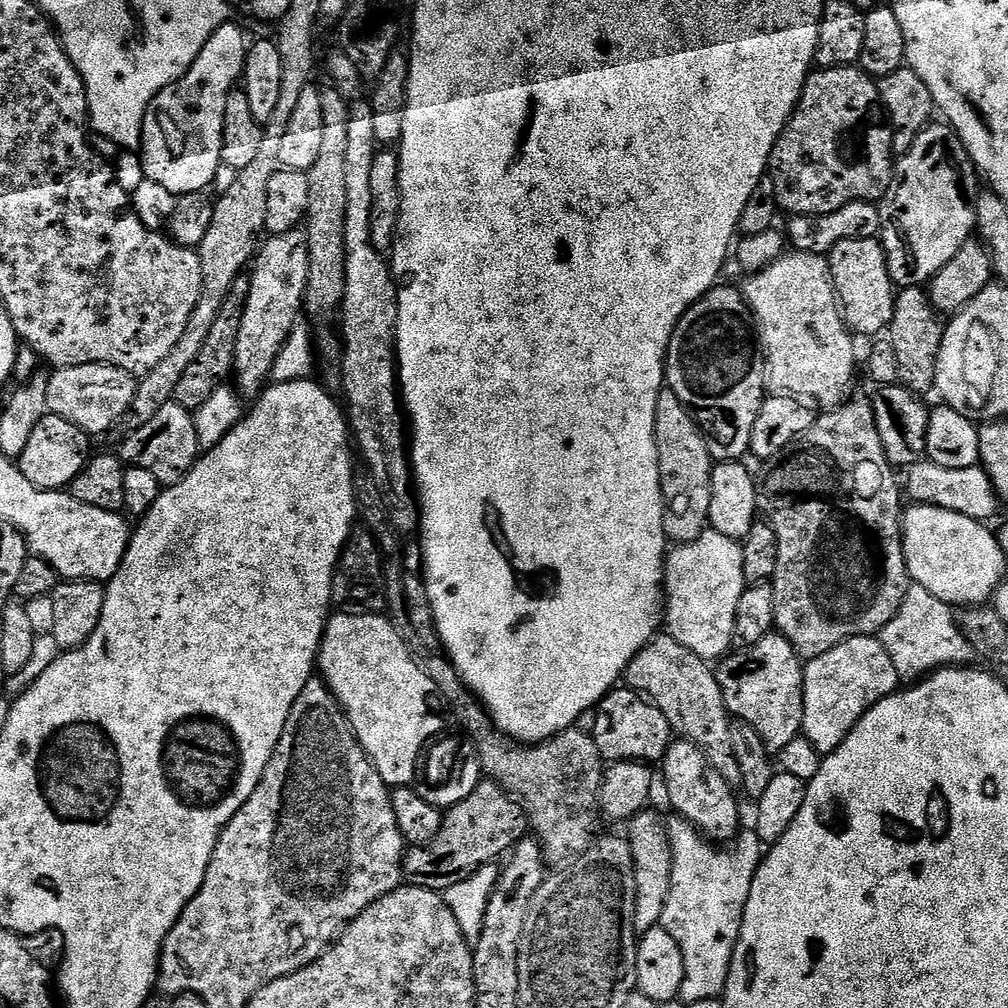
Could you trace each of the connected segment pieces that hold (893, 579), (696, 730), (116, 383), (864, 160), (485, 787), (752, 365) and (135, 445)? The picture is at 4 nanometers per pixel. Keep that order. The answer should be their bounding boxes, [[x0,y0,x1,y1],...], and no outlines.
[[756,395,910,658],[626,634,740,786],[48,364,138,432],[770,66,893,216],[403,778,530,882],[667,286,766,462],[118,402,202,486]]

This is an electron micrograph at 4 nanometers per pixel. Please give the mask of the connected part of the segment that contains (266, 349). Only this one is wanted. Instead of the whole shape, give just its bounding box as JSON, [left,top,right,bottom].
[234,230,310,398]

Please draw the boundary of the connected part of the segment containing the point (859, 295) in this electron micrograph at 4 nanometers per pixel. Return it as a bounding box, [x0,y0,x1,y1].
[828,238,897,337]

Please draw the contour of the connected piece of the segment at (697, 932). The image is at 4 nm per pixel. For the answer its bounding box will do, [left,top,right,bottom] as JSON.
[659,819,762,1006]

